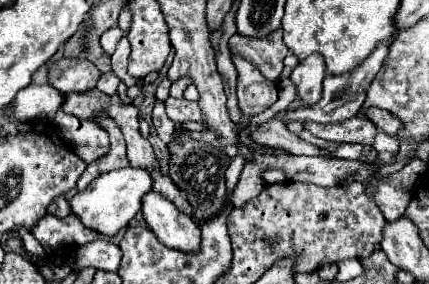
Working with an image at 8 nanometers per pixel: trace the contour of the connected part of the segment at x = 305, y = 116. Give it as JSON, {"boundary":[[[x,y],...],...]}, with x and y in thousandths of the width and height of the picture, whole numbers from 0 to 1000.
{"boundary":[[[904,148],[886,155],[862,204],[853,204],[844,218],[844,232],[834,232],[834,246],[797,261],[797,268],[760,268],[755,282],[755,324],[751,324],[751,352],[741,359],[741,373],[727,380],[695,380],[685,394],[667,401],[667,423],[699,423],[699,430],[746,430],[746,437],[765,437],[765,430],[797,430],[811,423],[821,408],[834,401],[839,373],[848,366],[853,345],[853,310],[867,289],[867,275],[881,261],[895,204],[904,190]]]}

